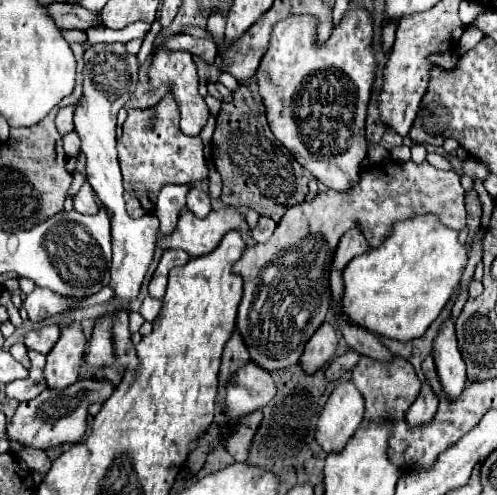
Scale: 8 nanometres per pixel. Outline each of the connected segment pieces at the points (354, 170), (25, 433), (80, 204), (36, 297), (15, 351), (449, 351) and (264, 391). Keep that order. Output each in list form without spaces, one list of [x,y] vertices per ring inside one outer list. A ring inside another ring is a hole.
[[[349,11],[345,19],[333,29],[327,43],[315,43],[315,17],[293,15],[273,27],[269,49],[257,69],[259,95],[267,107],[267,119],[275,137],[289,149],[289,153],[327,189],[349,191],[359,183],[359,165],[367,155],[365,141],[365,113],[375,77],[375,57],[371,49],[373,27],[367,11]]]
[[[77,381],[63,391],[45,389],[39,397],[31,401],[21,401],[11,423],[7,425],[9,441],[17,441],[23,447],[35,449],[49,449],[63,443],[77,443],[81,441],[87,429],[87,407],[91,403],[103,403],[113,393],[113,385],[107,381]]]
[[[85,183],[81,187],[81,191],[73,197],[73,209],[83,213],[83,215],[95,215],[99,211],[99,205],[93,199],[93,189],[91,189],[89,183]]]
[[[35,287],[35,291],[25,297],[23,307],[27,309],[29,321],[43,323],[47,319],[71,313],[85,299],[87,297],[59,297],[59,293],[51,293],[51,289]]]
[[[15,343],[15,345],[11,347],[11,355],[13,355],[15,359],[19,359],[19,363],[21,363],[21,365],[25,365],[25,369],[29,369],[29,367],[31,367],[29,357],[27,357],[27,349],[25,349],[25,345],[23,345],[23,343]]]
[[[451,317],[439,327],[433,345],[433,357],[445,393],[449,393],[451,399],[457,397],[467,385],[467,375],[465,375],[465,361],[457,349],[455,321]]]
[[[255,363],[243,365],[227,385],[227,419],[237,419],[267,405],[275,395],[273,377]]]

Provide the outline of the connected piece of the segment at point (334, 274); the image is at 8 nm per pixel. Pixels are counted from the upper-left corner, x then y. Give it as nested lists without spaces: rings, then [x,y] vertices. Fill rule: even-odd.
[[[353,227],[351,231],[347,231],[341,241],[339,241],[339,247],[335,251],[335,257],[333,257],[333,269],[331,269],[331,289],[333,289],[333,297],[339,299],[341,291],[343,291],[343,267],[353,259],[353,257],[359,257],[363,253],[371,251],[371,247],[367,245],[367,239],[363,237],[361,229],[359,227]]]

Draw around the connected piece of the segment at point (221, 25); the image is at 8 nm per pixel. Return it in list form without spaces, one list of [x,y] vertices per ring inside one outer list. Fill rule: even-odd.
[[[213,13],[207,21],[207,31],[213,35],[213,41],[221,41],[225,37],[225,17],[221,13]]]

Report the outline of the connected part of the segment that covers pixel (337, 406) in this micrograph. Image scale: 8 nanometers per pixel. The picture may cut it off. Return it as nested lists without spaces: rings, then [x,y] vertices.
[[[351,381],[335,387],[315,427],[315,439],[325,453],[335,453],[353,437],[365,413],[365,401]]]

